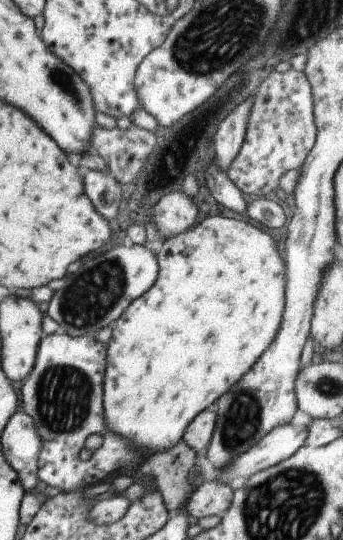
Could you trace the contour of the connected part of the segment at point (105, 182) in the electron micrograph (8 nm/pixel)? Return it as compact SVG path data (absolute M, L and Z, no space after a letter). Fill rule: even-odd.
M87 170L83 175L84 192L95 202L95 208L106 219L117 215L120 201L127 196L124 186L110 174L110 170Z

